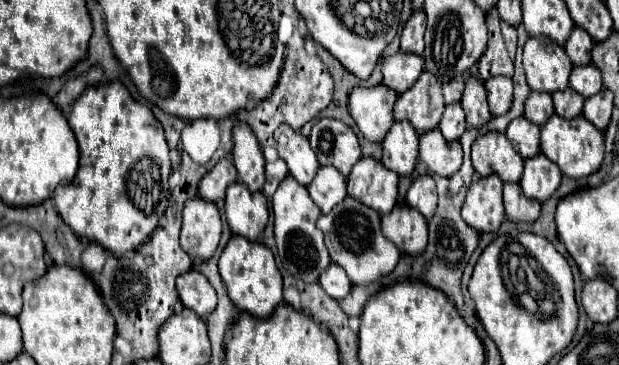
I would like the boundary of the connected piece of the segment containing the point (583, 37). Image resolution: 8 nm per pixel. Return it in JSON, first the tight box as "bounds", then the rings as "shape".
{"bounds":[565,28,595,66],"shape":[[[573,28],[571,36],[565,44],[565,52],[575,66],[587,66],[591,62],[593,44],[595,44],[593,38],[583,28]]]}

